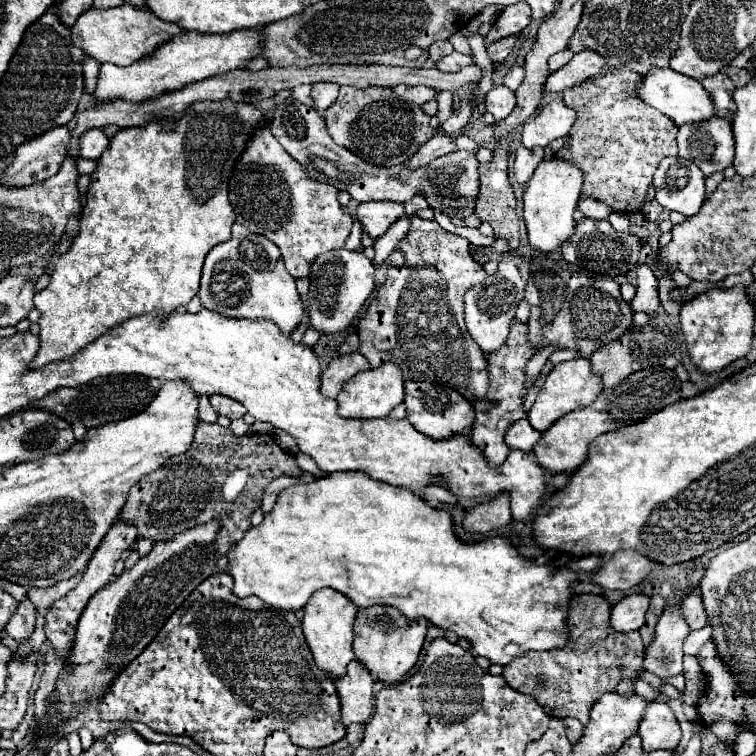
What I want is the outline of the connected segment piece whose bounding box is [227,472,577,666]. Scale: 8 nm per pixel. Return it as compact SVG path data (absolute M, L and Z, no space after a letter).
M339 472L339 474L329 474L321 480L309 482L309 484L295 484L285 488L273 510L265 516L265 520L259 526L253 526L247 536L243 536L241 542L237 542L229 552L227 552L227 560L229 560L229 574L235 580L233 586L233 594L239 598L247 598L247 596L257 596L261 598L265 604L279 608L279 610L287 610L287 612L297 612L299 608L303 608L307 604L307 600L311 598L313 592L321 590L321 588L333 588L343 592L353 604L357 604L359 608L363 606L373 606L373 604L385 604L385 606L395 606L399 608L405 616L409 618L425 618L429 620L429 624L441 628L441 630L449 630L455 632L459 638L469 640L475 648L477 656L487 658L491 664L509 664L511 660L515 660L517 656L523 656L523 652L529 650L553 650L553 648L561 648L567 642L567 602L573 598L571 592L571 584L577 582L577 574L569 568L561 568L555 574L551 574L551 566L537 566L533 560L525 560L521 558L521 554L517 552L515 546L509 544L509 540L505 538L489 538L485 542L477 542L477 544L463 544L455 538L453 534L453 522L451 516L443 510L435 510L431 508L423 498L415 496L413 492L407 492L405 488L391 488L389 484L383 484L379 480L373 480L371 476L363 474L363 472Z

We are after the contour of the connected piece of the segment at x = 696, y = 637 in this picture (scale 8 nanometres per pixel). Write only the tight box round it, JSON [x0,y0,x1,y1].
[683,626,711,656]

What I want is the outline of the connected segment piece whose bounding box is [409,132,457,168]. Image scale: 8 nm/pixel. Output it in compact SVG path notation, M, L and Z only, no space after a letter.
M435 132L435 136L409 160L409 166L411 168L423 166L423 164L435 160L437 156L443 156L443 154L449 154L449 152L455 152L455 150L457 150L457 144L455 144L453 136Z

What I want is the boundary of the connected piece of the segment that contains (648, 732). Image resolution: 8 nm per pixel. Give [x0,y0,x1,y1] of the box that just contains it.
[639,702,681,750]

